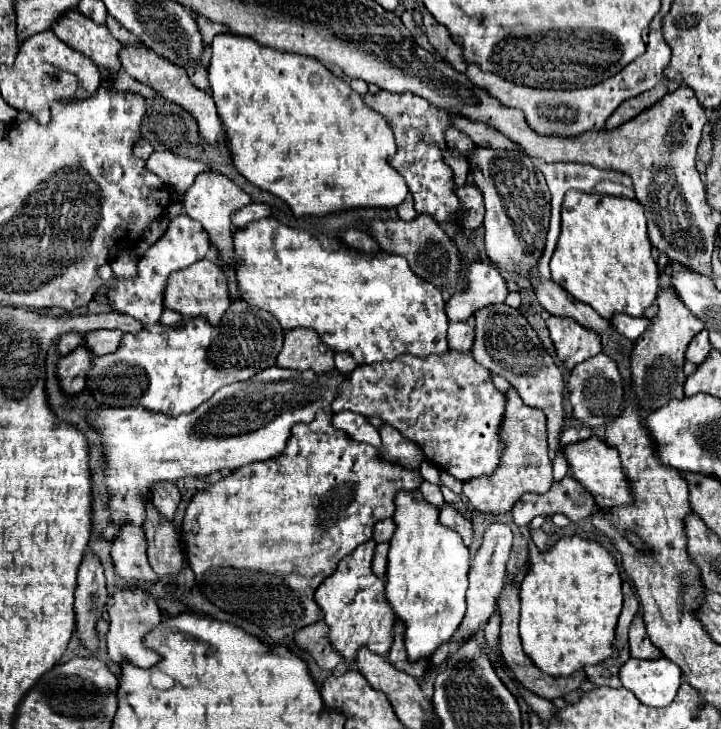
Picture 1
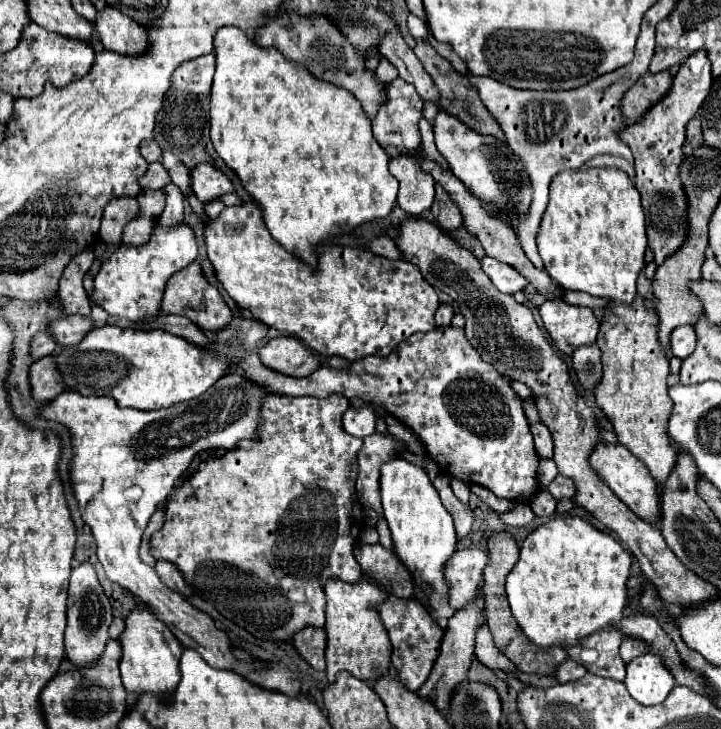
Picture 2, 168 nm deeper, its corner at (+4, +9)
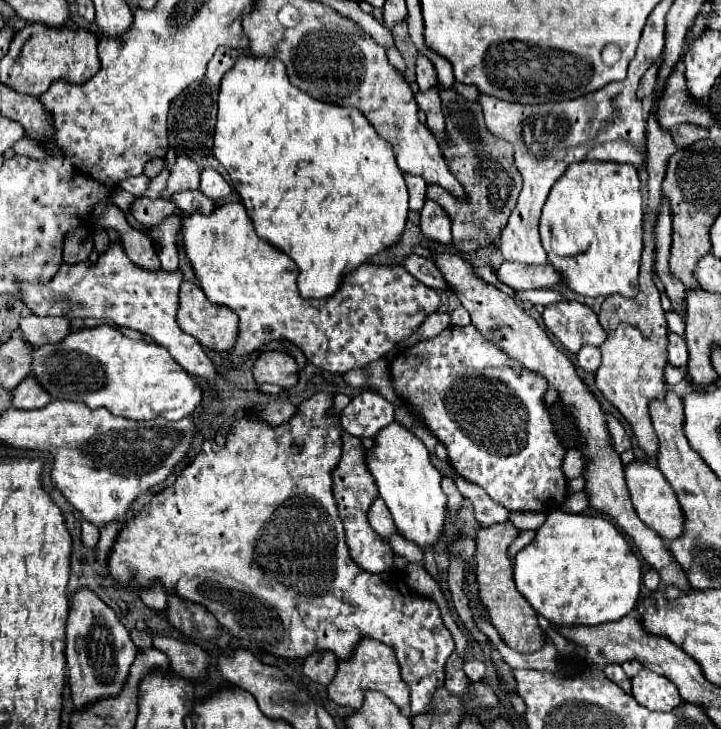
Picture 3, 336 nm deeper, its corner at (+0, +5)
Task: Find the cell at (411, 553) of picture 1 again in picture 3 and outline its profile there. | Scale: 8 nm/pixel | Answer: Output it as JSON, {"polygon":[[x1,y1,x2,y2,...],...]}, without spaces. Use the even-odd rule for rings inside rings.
{"polygon":[[392,421,374,437,374,447,366,453,366,465,374,475,380,497,386,501,402,537,420,547,434,545,444,527,446,495,440,489,442,475,432,465,426,445,408,427]]}

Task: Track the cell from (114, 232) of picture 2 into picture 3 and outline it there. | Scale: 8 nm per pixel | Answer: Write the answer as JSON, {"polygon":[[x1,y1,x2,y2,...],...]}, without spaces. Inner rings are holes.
{"polygon":[[140,197,130,205,130,219,142,227,158,225,172,215,182,215,182,209,166,199]]}

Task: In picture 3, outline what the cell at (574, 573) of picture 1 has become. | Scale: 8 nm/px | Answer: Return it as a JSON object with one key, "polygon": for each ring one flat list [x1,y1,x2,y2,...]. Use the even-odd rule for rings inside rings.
{"polygon":[[556,509,556,511,550,511,546,521,542,523,542,527,536,531,536,537,534,541,530,541,522,551,518,551,518,555,514,557,514,581,516,581,516,587,518,591,526,597,526,601,534,607,534,611,548,619,552,625,600,625,600,623,608,623,608,621,618,621,622,619,626,613,630,613,634,607,636,607,636,601,638,601,638,595,640,595,640,581,642,581,642,563,640,559,634,555,630,543,626,541,626,537,604,517,596,515,596,517,590,517,590,515,574,515,574,513,566,513,562,509]]}

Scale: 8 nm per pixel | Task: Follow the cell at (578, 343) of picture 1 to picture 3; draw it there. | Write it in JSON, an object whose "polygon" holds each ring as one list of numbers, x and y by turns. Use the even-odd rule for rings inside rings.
{"polygon":[[558,301,546,305,542,319,552,335,572,353,578,353,584,345,598,347,606,339,606,331,598,323,596,313,578,301]]}

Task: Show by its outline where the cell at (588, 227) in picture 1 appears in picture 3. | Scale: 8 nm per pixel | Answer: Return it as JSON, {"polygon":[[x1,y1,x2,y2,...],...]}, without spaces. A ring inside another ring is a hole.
{"polygon":[[580,161,580,163,572,163,566,173,554,183,546,205,542,209,542,217,540,217,540,237,542,237,542,247,548,253,548,261,564,273,566,285,584,295,584,297,608,297,608,295,622,295,622,297,634,297,638,293,638,269,640,269,640,253,642,253,642,195,640,195,640,177,636,167,628,165,628,163,612,163,612,161]]}

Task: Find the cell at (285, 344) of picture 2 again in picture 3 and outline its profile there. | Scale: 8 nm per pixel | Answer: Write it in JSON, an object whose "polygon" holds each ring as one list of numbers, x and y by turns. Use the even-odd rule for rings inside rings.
{"polygon":[[264,351,258,355,252,367,252,375,256,383,270,383,290,389,298,383,298,367,296,361,288,353,280,351]]}

